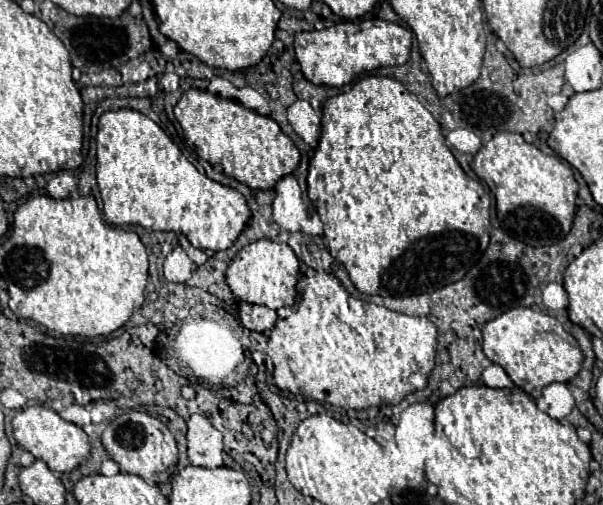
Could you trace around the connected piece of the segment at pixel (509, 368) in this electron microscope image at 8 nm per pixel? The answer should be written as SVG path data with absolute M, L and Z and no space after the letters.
M518 306L502 312L482 328L482 338L484 356L494 364L500 364L510 380L532 398L538 398L542 394L542 388L552 382L572 380L584 360L576 338L568 334L554 316L548 316L546 312L534 308Z

